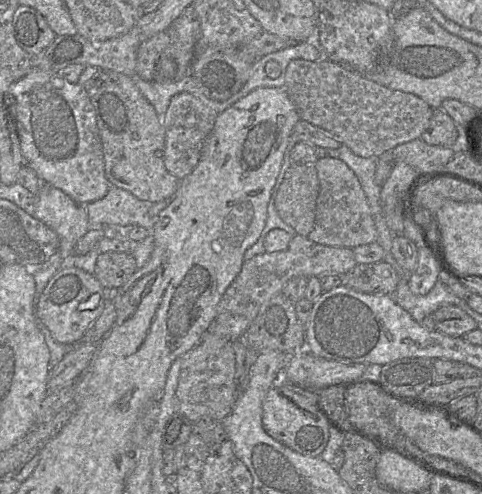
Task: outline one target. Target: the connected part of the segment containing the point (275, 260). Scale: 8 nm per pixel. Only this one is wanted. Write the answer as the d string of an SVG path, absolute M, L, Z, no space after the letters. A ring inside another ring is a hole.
M296 234L283 251L264 252L243 262L242 268L226 289L217 305L215 321L227 329L227 337L234 341L242 338L257 316L260 307L282 292L286 282L292 277L306 278L319 275L346 275L357 264L353 249L318 244L308 237Z

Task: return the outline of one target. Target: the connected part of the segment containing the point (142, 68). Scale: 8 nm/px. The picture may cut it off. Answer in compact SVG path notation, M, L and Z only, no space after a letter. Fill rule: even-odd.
M166 30L155 34L140 44L137 50L135 74L142 80L153 81L156 63L169 41L169 34Z

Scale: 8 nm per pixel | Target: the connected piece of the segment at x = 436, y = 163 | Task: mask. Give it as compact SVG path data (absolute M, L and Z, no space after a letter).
M421 137L392 149L394 160L407 163L417 171L416 174L444 168L454 152L455 147L429 145Z

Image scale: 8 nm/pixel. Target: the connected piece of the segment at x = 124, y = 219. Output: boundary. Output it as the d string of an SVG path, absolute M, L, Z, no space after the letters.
M110 186L102 199L85 207L91 229L109 227L125 231L129 227L141 226L151 232L155 218L149 215L149 205L126 190Z

